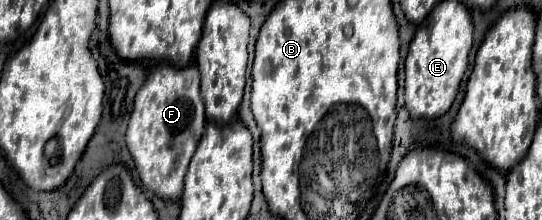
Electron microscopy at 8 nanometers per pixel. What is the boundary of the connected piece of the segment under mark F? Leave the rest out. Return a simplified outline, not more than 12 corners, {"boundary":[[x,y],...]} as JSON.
{"boundary":[[157,65],[125,143],[143,187],[179,201],[205,129],[197,67]]}

